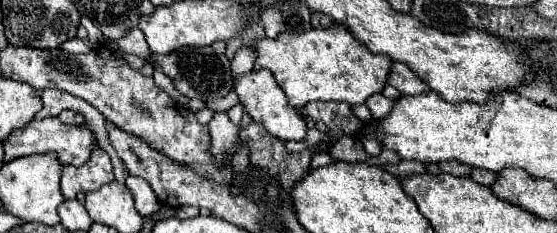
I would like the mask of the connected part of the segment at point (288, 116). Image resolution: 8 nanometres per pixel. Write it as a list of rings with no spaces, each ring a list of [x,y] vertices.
[[[252,68],[248,74],[236,78],[234,92],[238,94],[244,110],[252,116],[252,120],[264,124],[264,128],[272,136],[278,136],[282,140],[302,140],[306,136],[306,130],[308,130],[306,122],[302,120],[298,110],[288,104],[288,100],[284,98],[284,92],[280,90],[280,86],[276,86],[270,70],[264,70],[264,68],[256,70],[256,68]]]

